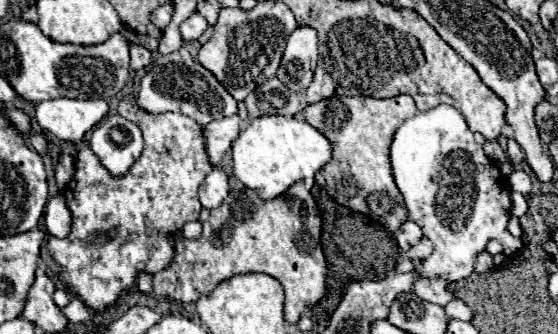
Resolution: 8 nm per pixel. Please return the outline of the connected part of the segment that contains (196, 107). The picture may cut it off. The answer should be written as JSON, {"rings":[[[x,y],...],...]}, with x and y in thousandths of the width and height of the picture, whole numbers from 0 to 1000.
{"rings":[[[323,141],[305,165],[280,171],[272,207],[254,231],[254,254],[244,284],[244,326],[262,338],[326,338],[344,350],[362,380],[384,356],[401,356],[427,338],[423,302],[405,278],[405,266],[387,243],[387,231],[380,231],[373,207],[341,171],[333,141]]]}

